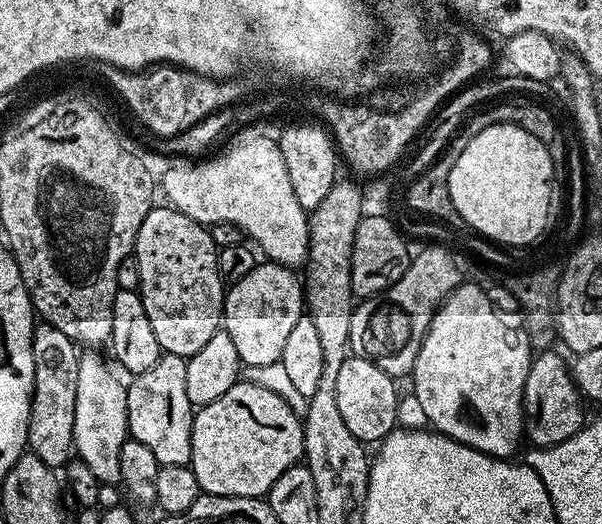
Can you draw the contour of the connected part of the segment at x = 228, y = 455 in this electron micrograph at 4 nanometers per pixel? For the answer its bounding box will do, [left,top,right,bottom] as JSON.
[189,382,304,497]

